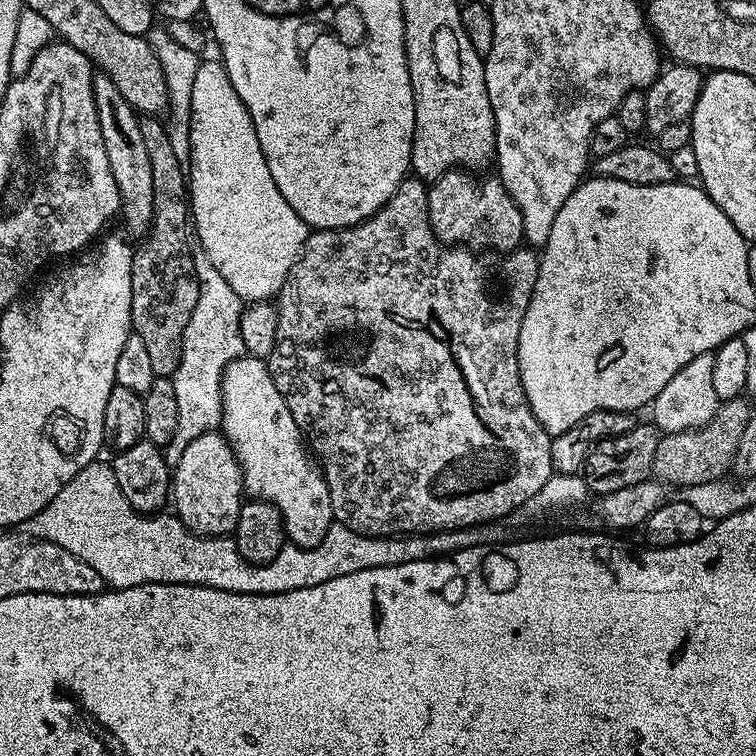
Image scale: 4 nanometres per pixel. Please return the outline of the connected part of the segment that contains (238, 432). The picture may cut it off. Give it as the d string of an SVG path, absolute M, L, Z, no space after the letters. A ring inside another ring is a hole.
M242 355L226 366L220 385L224 411L220 428L240 463L245 493L253 500L270 502L279 510L284 519L284 531L291 543L300 548L316 548L334 523L330 490L319 463L304 439L304 433L294 422L294 414L290 414L290 406L286 406L286 398L278 394L278 386L274 386L267 363L258 356Z

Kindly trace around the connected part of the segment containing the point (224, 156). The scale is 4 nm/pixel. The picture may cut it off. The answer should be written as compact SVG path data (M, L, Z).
M205 59L198 66L190 110L190 158L186 179L190 220L194 225L199 251L210 258L214 270L226 278L230 290L234 290L240 300L271 301L279 293L294 262L300 257L310 235L309 226L302 222L302 218L298 218L298 214L294 214L290 202L282 198L282 190L274 186L274 178L270 178L270 166L266 166L266 158L262 158L262 146L258 146L258 134L254 134L254 122L250 122L250 114L246 106L242 106L242 98L238 98L238 90L234 90L230 74L226 74L219 59Z

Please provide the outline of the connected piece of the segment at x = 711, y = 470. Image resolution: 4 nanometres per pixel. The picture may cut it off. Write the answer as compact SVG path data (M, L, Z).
M744 398L723 401L716 416L706 426L695 428L689 432L669 432L661 435L658 450L654 452L654 466L652 476L669 489L677 488L683 490L690 486L698 486L698 482L714 482L725 475L724 471L732 468L732 459L738 450L738 442L742 442L742 430L746 430L746 422L754 415L754 408L747 404L749 401Z

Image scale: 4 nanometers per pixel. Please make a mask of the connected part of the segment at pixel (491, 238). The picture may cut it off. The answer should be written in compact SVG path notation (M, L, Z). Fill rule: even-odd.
M468 170L441 172L437 180L431 181L428 190L428 217L434 234L442 244L463 246L469 250L489 248L492 252L507 254L516 251L525 243L523 236L522 215L518 206L511 200L499 179L479 180L479 175Z

